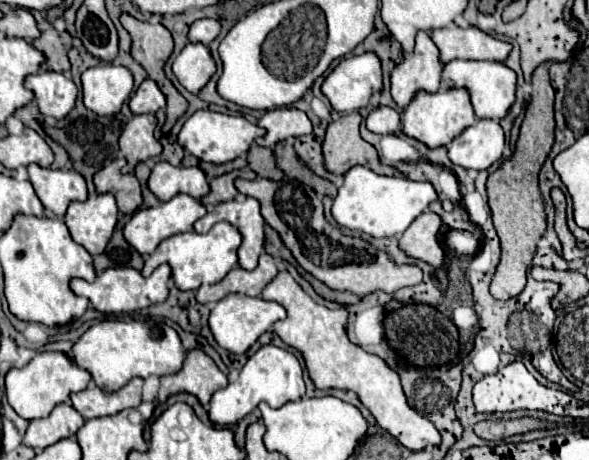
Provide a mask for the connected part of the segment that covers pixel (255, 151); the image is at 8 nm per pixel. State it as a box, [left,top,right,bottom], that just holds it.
[248,144,284,180]

